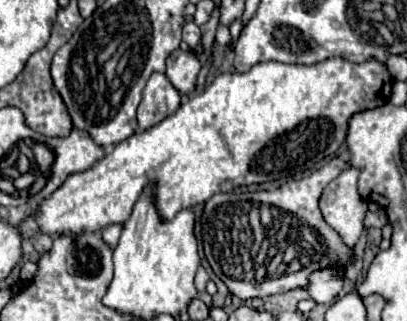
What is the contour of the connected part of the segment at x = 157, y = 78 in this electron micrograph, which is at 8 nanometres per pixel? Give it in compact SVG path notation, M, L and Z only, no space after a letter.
M155 72L149 76L147 86L143 90L143 100L137 110L137 120L139 120L139 130L147 130L167 116L175 112L181 104L179 92L171 86L165 74Z

